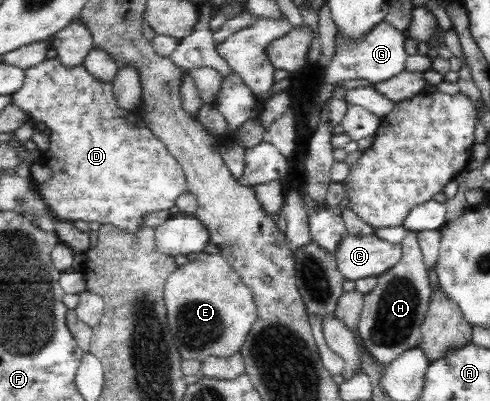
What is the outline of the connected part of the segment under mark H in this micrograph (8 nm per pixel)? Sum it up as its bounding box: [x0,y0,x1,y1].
[356,231,432,365]

